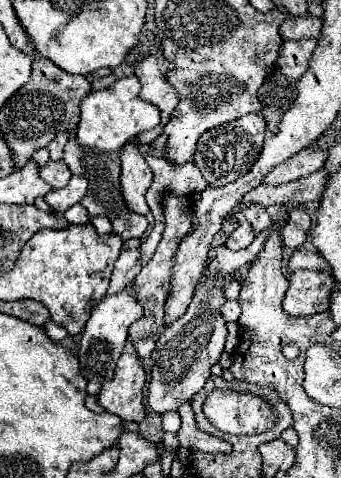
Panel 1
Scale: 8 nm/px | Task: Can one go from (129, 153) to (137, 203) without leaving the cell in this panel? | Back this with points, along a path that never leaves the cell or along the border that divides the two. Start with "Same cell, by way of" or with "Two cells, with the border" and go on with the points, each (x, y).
Same cell, by way of (128, 175)

